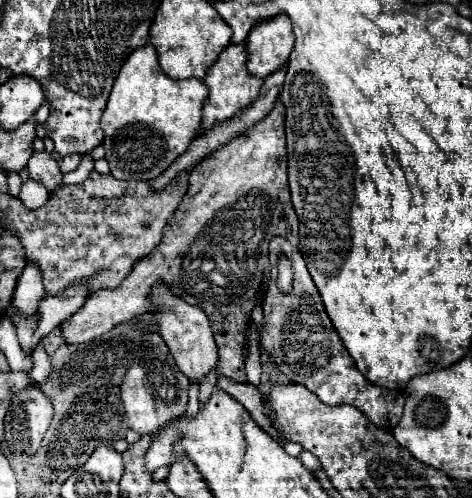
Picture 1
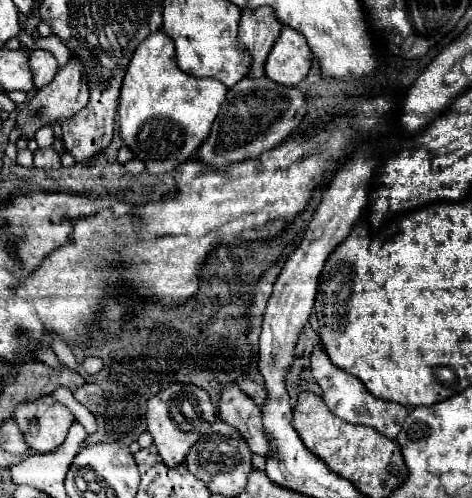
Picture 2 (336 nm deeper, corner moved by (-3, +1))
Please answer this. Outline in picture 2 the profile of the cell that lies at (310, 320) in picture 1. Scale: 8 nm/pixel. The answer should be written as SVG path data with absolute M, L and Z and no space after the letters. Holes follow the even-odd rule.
M319 347L315 349L313 357L311 357L311 371L313 371L313 377L315 381L319 383L319 387L323 389L323 401L327 403L327 407L331 409L333 415L337 415L339 419L347 421L347 423L353 423L353 425L367 425L367 427L373 427L375 431L387 435L389 439L395 439L397 433L401 431L401 425L407 417L407 407L403 405L397 405L397 403L387 403L383 399L377 399L373 397L365 385L355 379L353 375L349 375L347 371L339 371L329 359L327 359L327 353Z

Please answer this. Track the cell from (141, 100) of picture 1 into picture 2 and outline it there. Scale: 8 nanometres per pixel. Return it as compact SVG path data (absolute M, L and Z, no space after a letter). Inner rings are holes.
M155 31L139 43L125 71L117 109L121 139L145 161L149 173L171 173L207 139L225 95L227 87L221 81L183 73L175 61L173 41L163 31Z

